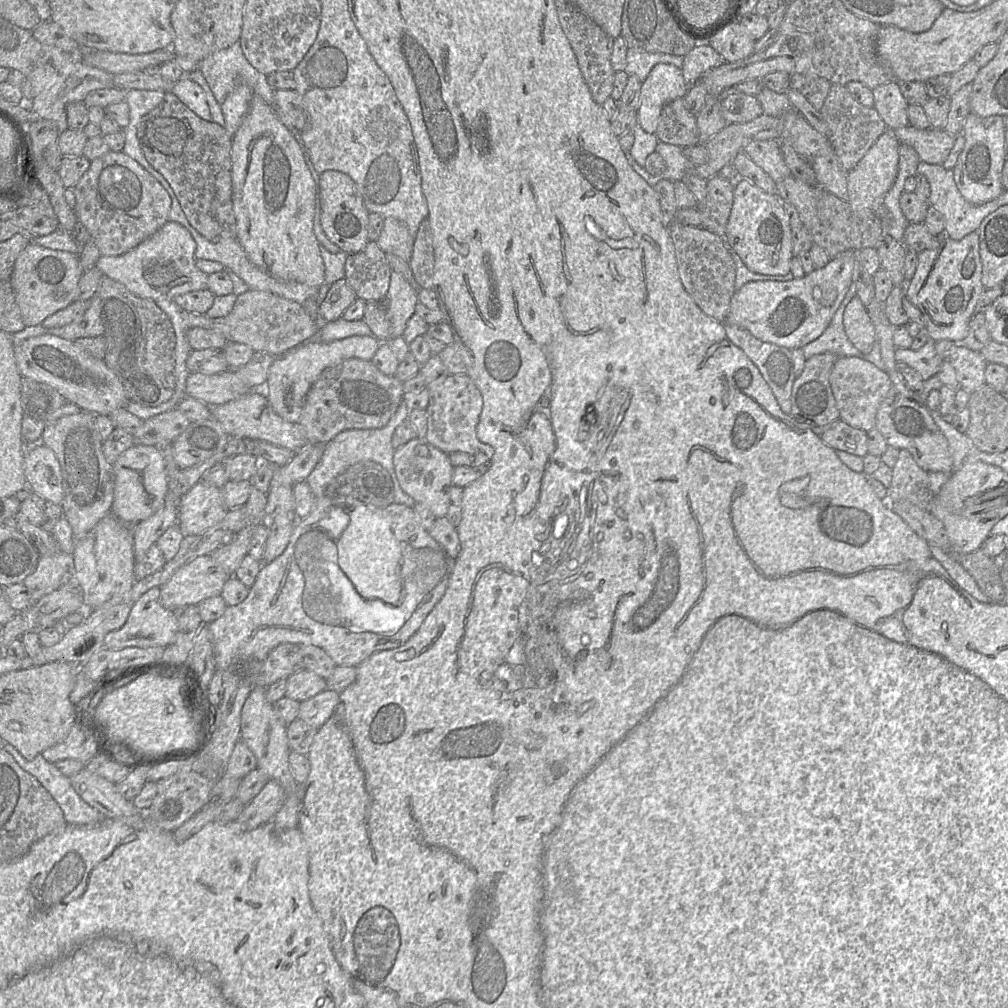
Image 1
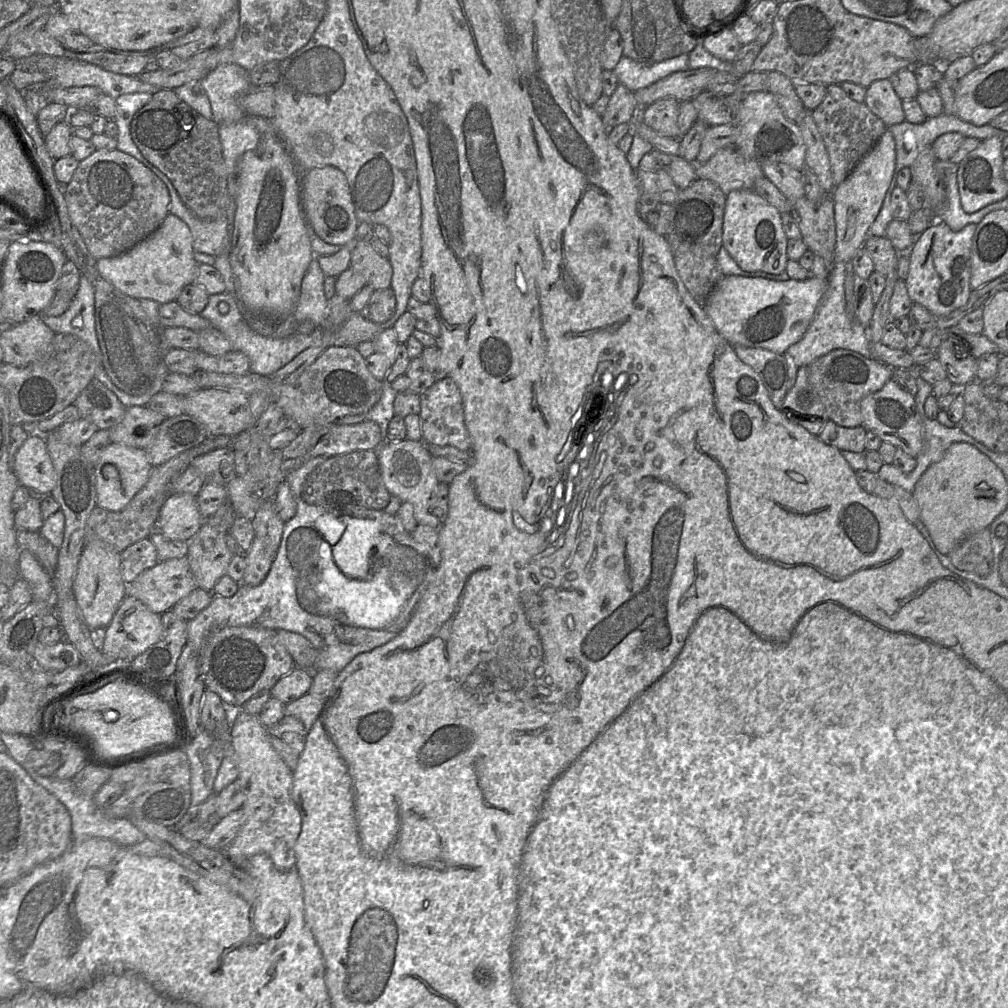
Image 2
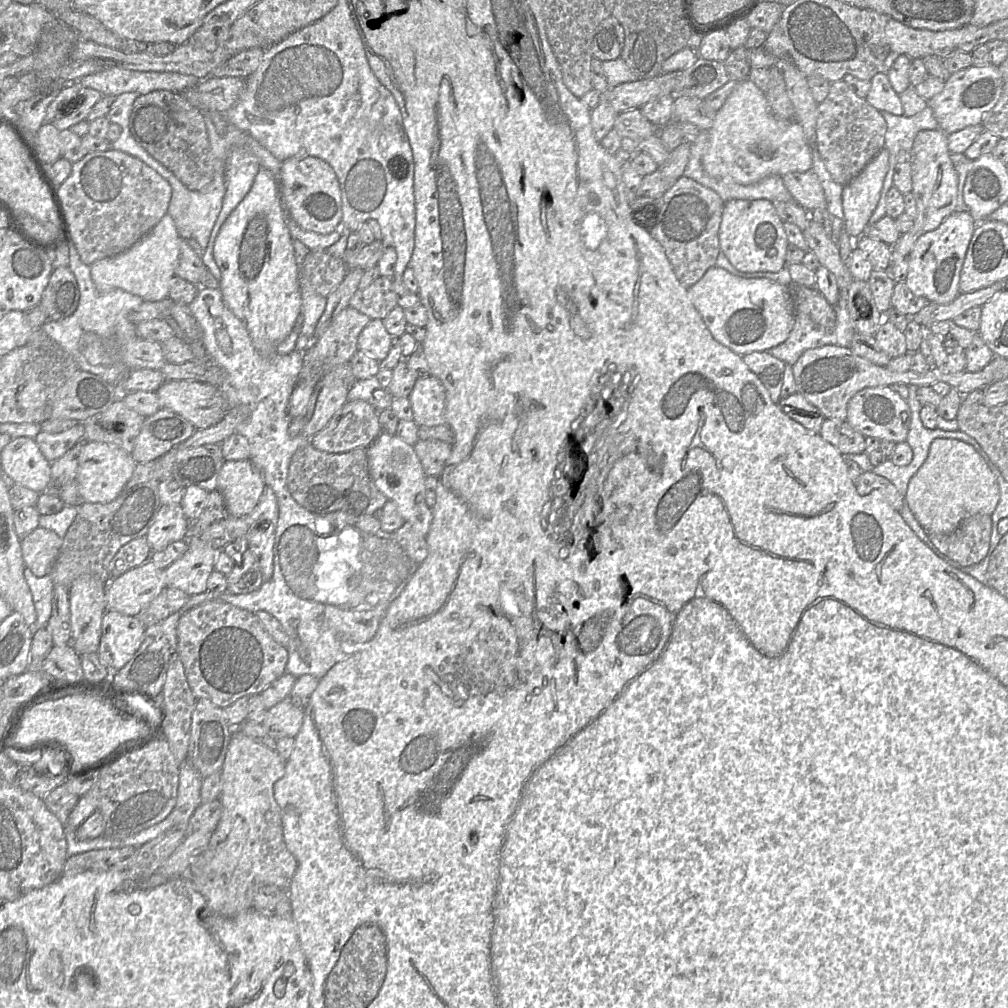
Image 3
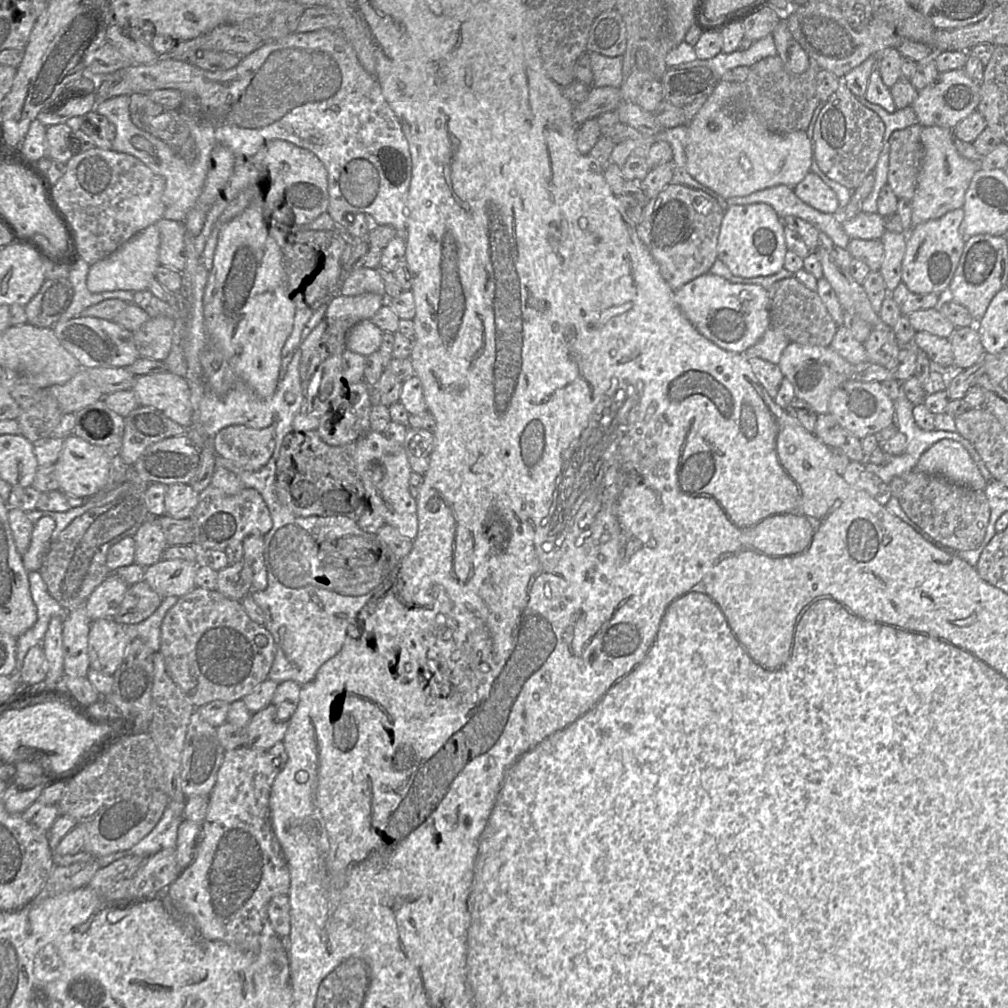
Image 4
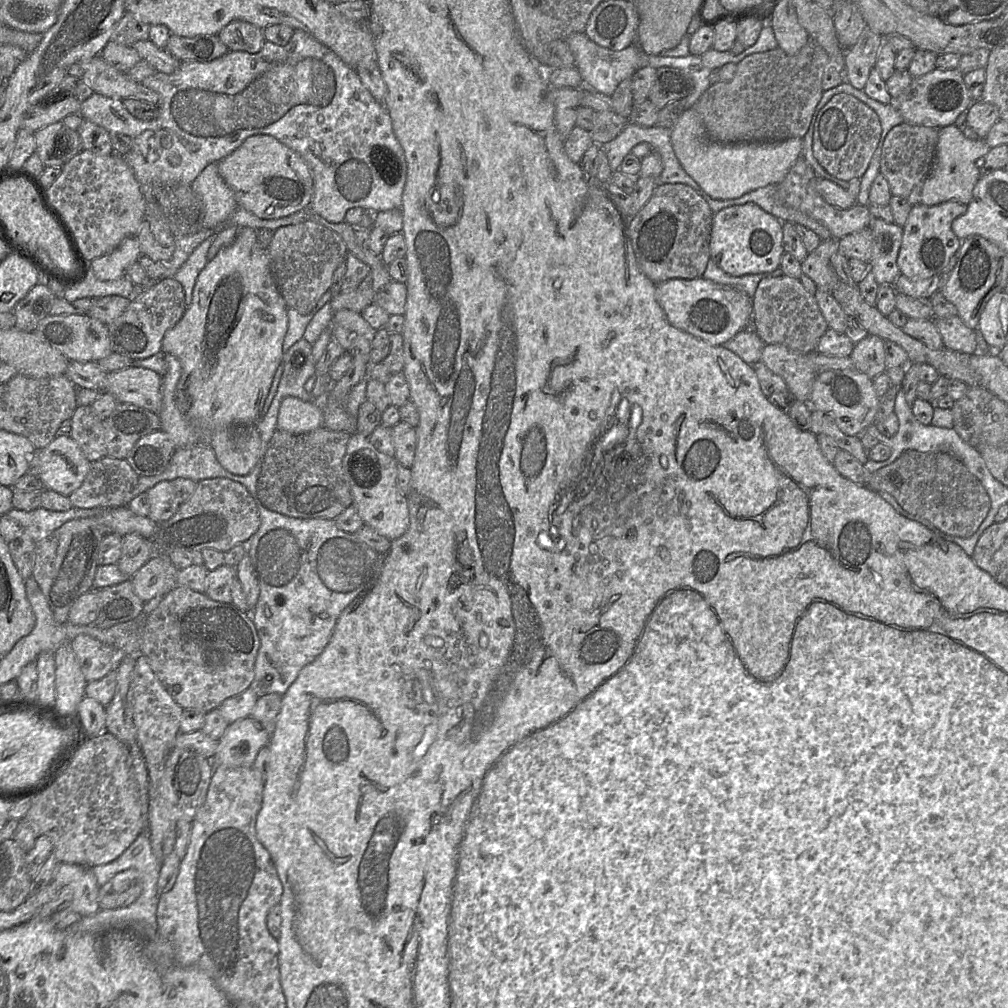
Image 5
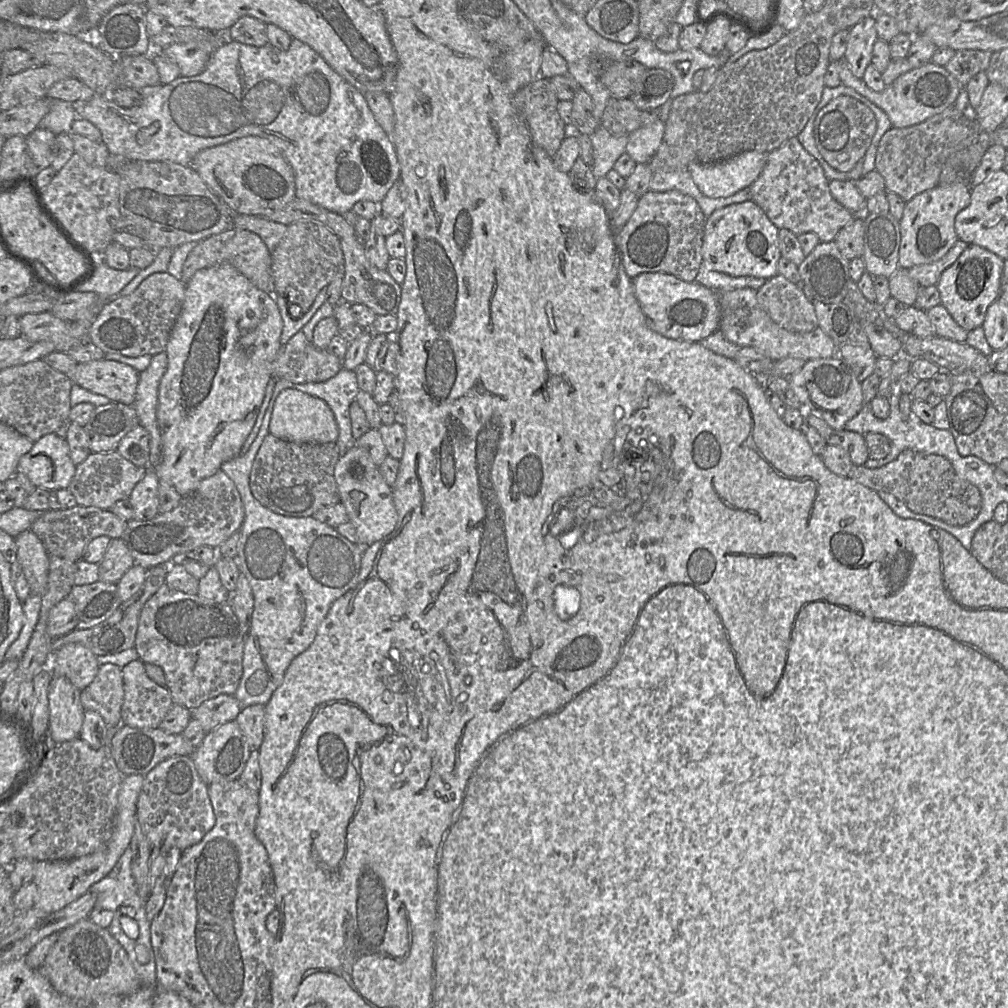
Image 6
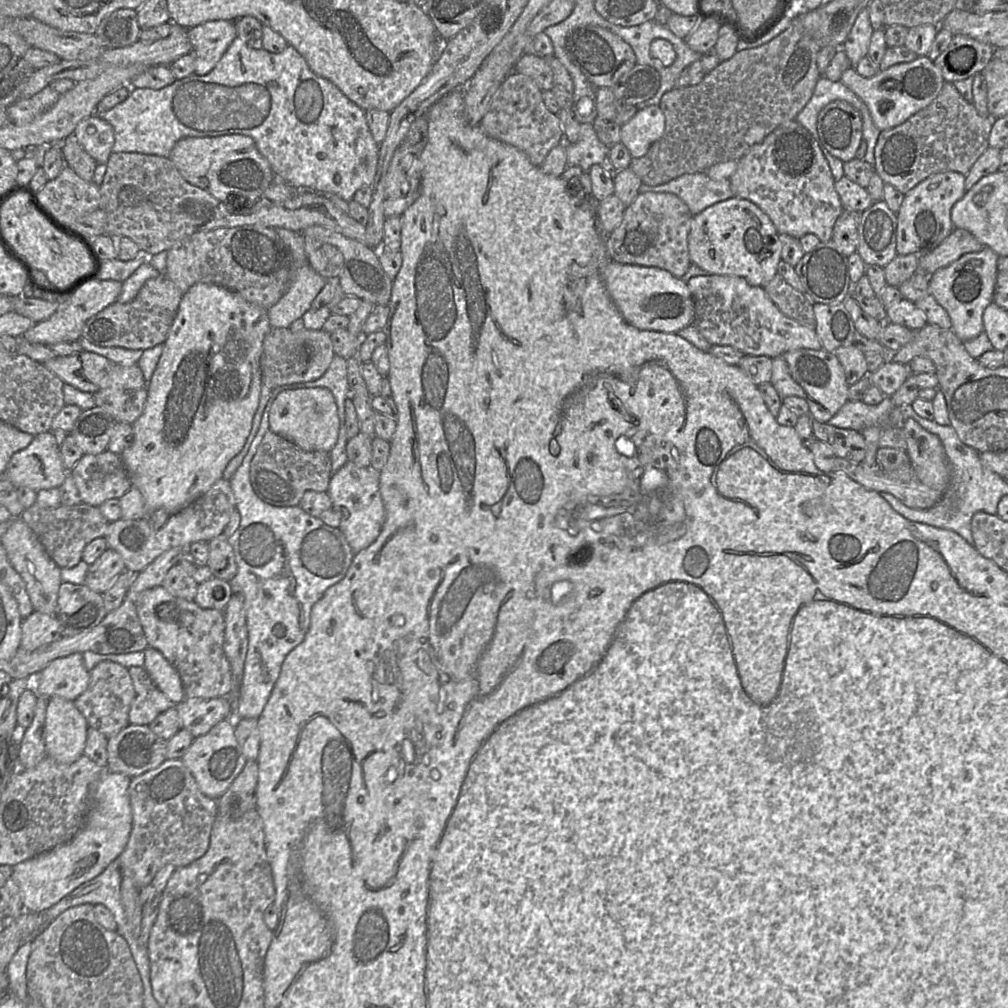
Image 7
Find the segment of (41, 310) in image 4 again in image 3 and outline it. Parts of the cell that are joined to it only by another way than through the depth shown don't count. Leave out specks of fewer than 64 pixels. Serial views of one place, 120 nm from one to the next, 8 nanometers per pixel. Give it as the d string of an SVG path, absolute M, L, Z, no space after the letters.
M70 268L53 270L38 304L46 315L46 321L57 321L73 314L79 303L79 288Z

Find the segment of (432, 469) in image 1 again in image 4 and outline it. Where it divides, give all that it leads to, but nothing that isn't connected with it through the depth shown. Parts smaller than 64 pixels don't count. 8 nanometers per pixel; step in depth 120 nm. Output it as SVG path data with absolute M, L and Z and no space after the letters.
M369 431L356 441L359 451L356 468L369 502L386 525L396 528L401 535L414 540L418 533L417 502L410 493L412 469L403 445L386 438L382 432Z

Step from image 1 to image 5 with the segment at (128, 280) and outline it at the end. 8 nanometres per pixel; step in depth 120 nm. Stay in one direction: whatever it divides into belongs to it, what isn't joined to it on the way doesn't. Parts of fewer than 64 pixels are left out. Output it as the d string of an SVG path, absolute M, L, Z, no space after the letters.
M135 236L127 237L110 253L91 262L91 269L102 281L125 277L127 268L138 262L141 256L139 242Z

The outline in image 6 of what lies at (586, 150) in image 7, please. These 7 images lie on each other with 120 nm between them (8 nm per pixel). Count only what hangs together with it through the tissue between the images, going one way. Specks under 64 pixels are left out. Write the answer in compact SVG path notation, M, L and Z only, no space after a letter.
M600 125L589 136L593 152L591 170L596 178L606 176L609 170L614 168L616 160L626 152L628 134L615 136Z

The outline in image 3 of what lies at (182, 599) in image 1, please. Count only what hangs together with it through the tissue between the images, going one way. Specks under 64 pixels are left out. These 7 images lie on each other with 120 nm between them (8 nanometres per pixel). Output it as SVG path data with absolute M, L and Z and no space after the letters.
M149 559L118 577L112 577L105 589L107 610L136 616L166 587L164 569Z

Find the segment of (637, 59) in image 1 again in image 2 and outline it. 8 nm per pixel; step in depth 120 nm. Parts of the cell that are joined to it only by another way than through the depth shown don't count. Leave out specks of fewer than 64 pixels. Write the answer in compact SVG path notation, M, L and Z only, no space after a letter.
M681 54L651 65L644 65L623 56L613 72L617 76L619 84L627 87L631 92L635 92L672 73L688 69L688 54Z

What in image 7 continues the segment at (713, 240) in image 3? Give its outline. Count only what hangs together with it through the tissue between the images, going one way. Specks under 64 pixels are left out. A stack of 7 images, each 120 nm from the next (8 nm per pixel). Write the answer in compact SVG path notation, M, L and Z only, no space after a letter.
M639 193L626 207L620 225L607 235L608 256L618 263L658 267L682 278L692 264L688 250L692 219L688 206L675 194Z

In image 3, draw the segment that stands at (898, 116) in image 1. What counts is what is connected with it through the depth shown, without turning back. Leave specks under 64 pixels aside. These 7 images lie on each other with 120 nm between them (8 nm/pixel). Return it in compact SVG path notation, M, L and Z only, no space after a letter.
M877 73L870 80L871 86L865 100L879 112L903 115L899 94L894 91L887 73Z

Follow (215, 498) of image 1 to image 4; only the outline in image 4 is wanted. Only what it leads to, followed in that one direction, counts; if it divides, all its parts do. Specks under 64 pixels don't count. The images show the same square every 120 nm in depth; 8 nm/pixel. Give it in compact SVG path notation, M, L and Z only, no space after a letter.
M151 516L132 536L135 541L134 563L146 568L162 559L168 547L156 517Z

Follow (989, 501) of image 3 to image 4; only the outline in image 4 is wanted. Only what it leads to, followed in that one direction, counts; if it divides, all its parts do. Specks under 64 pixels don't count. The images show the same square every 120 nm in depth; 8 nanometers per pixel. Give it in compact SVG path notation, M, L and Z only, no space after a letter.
M940 439L928 448L911 471L940 475L952 483L973 490L984 491L986 481L967 449L959 442L951 439Z

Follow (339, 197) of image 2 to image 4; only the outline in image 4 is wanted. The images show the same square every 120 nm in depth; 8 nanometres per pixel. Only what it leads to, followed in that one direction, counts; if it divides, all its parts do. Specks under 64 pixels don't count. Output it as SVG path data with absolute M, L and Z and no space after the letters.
M271 140L248 159L260 172L260 195L268 220L286 225L304 225L323 213L329 204L327 171L312 152L284 140Z

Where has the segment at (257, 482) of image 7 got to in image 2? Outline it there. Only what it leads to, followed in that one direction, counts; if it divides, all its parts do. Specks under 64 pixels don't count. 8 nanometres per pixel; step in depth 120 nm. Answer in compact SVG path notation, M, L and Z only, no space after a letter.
M359 450L326 458L306 477L302 489L302 498L306 503L334 512L383 510L390 497L382 480L377 450Z

